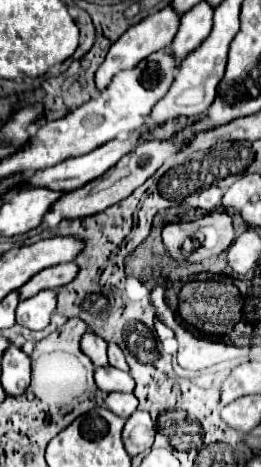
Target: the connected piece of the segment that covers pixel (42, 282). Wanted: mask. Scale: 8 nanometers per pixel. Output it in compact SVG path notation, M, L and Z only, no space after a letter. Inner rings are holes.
M70 262L70 264L58 264L52 268L46 268L42 272L38 272L34 278L30 278L18 292L20 298L30 298L34 294L38 294L40 290L46 288L58 288L58 286L66 286L70 284L74 278L78 276L78 264Z

